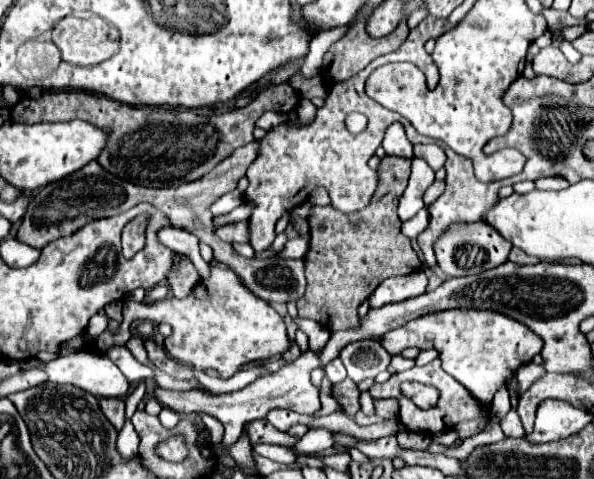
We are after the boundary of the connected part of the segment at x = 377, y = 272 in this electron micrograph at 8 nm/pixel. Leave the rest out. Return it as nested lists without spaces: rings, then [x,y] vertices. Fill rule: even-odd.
[[[398,156],[382,158],[378,166],[378,188],[372,202],[354,214],[344,214],[332,206],[314,206],[310,216],[310,250],[306,262],[306,294],[298,300],[298,316],[326,326],[330,332],[354,328],[358,306],[390,276],[410,274],[422,268],[410,238],[402,236],[398,220],[398,200],[408,184],[410,160]]]

